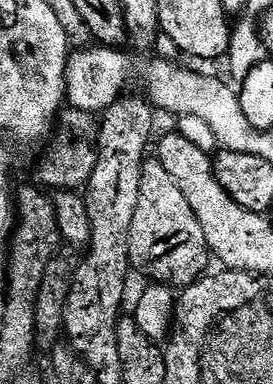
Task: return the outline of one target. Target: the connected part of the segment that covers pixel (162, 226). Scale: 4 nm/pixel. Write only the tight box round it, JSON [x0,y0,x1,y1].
[129,160,206,264]

